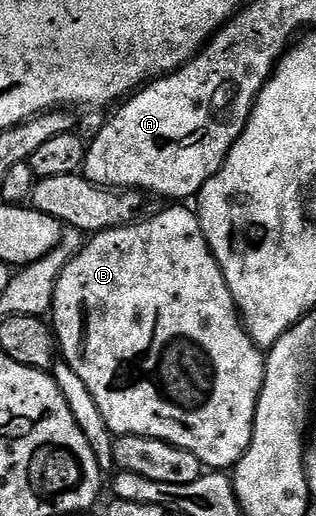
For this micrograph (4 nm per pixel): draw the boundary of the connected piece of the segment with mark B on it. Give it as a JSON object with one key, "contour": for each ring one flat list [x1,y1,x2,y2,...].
{"contour":[[168,206,154,218,141,224,131,224,125,228,115,228,97,232,87,241,79,255,66,266,58,282,50,313,51,323,58,339,58,348,62,353,63,363,69,364,90,386,90,394,102,410,102,418,116,436,145,436,170,442,179,448,190,450,200,459,201,465,208,470,232,470,243,458,252,441,252,431,256,425,256,407,260,392,264,389,265,353,248,336,236,303,228,289,226,278,220,269,220,263,214,258,210,246,204,237,199,215,188,206]]}

